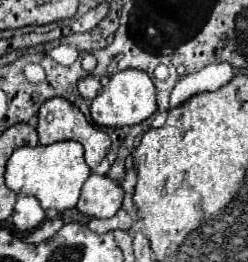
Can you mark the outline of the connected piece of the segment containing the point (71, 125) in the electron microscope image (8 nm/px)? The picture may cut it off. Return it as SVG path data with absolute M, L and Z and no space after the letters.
M55 96L51 100L47 100L41 108L39 108L39 126L37 126L37 132L39 132L39 142L41 144L55 144L55 142L61 142L61 140L77 140L83 144L85 148L85 162L89 168L95 168L109 152L111 148L111 138L99 130L97 126L93 126L91 122L87 122L87 118L83 116L83 112L79 108L75 108L75 104L71 104L69 100L61 98L61 96Z

